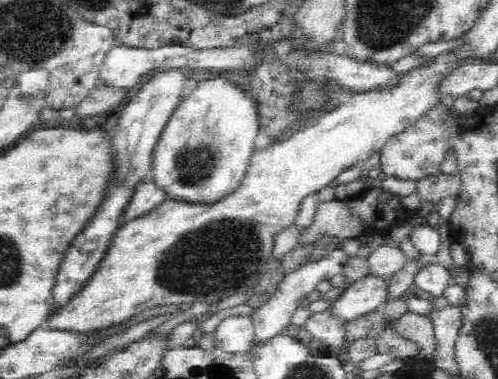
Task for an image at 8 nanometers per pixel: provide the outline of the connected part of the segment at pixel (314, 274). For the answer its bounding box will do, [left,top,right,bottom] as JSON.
[253,248,350,344]

